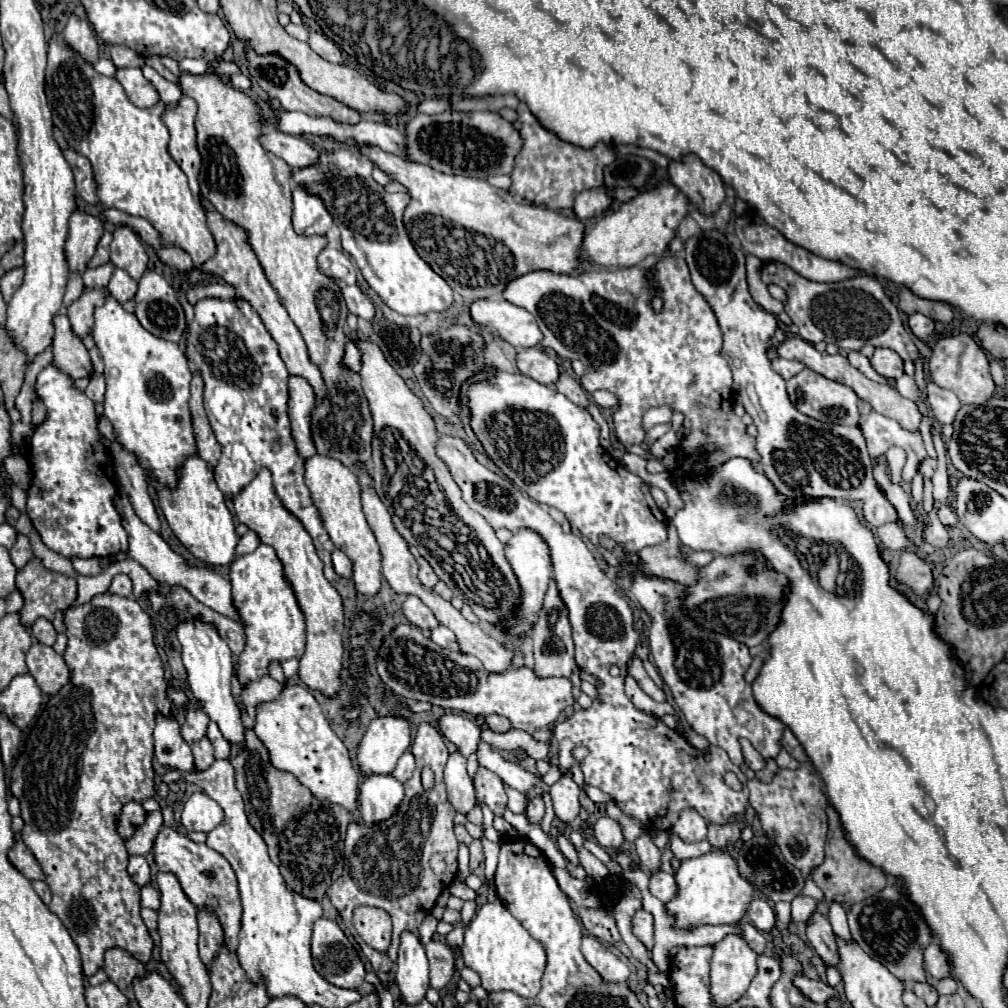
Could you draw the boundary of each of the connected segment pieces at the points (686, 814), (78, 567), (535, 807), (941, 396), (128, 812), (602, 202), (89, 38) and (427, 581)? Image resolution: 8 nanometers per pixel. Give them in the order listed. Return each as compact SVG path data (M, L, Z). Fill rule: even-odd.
M686 808L672 826L672 834L680 836L684 842L700 842L706 838L706 822L694 808Z
M72 556L72 566L78 574L82 576L94 576L94 574L100 574L102 572L102 560L100 558L78 558L78 556Z
M534 796L532 800L528 800L528 808L526 808L526 816L530 818L530 822L538 824L544 816L544 802L542 796Z
M928 382L926 386L928 394L926 394L926 404L930 406L932 416L940 422L940 424L952 424L958 410L960 410L960 400L956 398L956 394L952 390L944 390L940 386L936 386L934 382Z
M126 802L122 808L122 818L118 828L120 836L128 838L136 830L136 826L144 824L144 820L146 820L146 810L138 802Z
M596 188L596 190L584 190L580 192L580 196L576 196L574 200L574 214L578 220L590 220L590 218L598 218L608 206L610 206L612 198L608 194L608 188Z
M72 14L64 28L64 40L88 62L98 62L98 40L88 20Z
M418 556L418 564L420 564L420 572L418 572L418 578L420 578L420 582L424 584L424 586L428 586L428 588L432 588L436 582L438 582L438 576L434 574L434 570L432 570L432 566L422 558L422 556Z

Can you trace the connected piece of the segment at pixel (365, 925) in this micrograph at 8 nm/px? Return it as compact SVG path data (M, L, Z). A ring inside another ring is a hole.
M360 906L356 908L352 922L368 946L372 946L374 950L386 952L392 936L392 920L382 908Z

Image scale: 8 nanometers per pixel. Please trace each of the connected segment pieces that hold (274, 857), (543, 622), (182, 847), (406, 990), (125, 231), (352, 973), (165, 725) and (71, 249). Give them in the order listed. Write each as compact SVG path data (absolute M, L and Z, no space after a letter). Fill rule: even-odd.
M246 730L244 746L230 758L230 762L236 770L236 786L244 796L250 822L268 844L270 860L280 868L286 884L294 892L320 900L328 886L342 874L344 836L350 812L328 800L318 800L292 774L274 768L266 746L258 740L254 730ZM296 818L300 818L300 826L298 830L292 830Z
M552 580L544 598L544 606L538 612L538 620L532 626L530 632L534 640L534 672L538 676L570 676L576 668L574 662L574 642L572 642L572 626L568 620L568 608L564 608L564 602L560 600L560 592L556 588L556 582Z
M162 826L158 836L154 838L154 860L162 872L172 872L178 878L184 894L192 900L194 906L198 906L198 908L206 906L206 908L216 910L216 914L222 922L222 928L224 928L224 942L234 952L238 948L242 906L240 906L236 874L234 874L232 866L228 864L228 860L222 854L218 854L216 850L208 848L206 844L192 842L188 836L180 834L168 826Z
M402 932L400 950L396 962L396 982L402 1000L416 1004L426 996L428 984L428 958L424 944L416 932Z
M118 226L114 230L114 240L110 244L110 262L116 268L126 270L134 280L142 278L148 266L148 254L132 228Z
M320 918L314 924L312 958L316 972L338 988L356 990L364 982L364 964L334 920Z
M156 714L154 726L154 754L160 764L178 768L182 772L200 772L194 766L194 756L186 740L180 736L180 724L176 722L174 714Z
M74 210L70 216L70 232L66 242L66 256L70 270L84 272L88 260L96 252L96 244L104 234L104 222L84 210Z

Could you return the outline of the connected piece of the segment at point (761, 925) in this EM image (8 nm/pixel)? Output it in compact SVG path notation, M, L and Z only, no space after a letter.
M756 898L750 908L748 908L748 922L754 924L758 930L762 932L770 932L774 928L776 922L776 914L772 910L772 906L766 900Z

